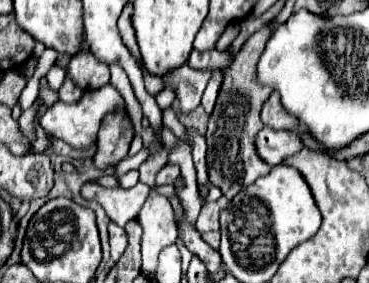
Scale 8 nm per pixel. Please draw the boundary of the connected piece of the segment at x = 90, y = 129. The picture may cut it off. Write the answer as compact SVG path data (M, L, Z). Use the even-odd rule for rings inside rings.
M103 86L99 90L87 90L85 96L75 102L75 104L65 104L65 102L57 102L55 106L51 106L39 120L39 124L55 138L67 142L69 146L73 148L89 148L91 144L95 144L95 138L97 138L97 130L99 130L99 124L103 120L105 114L117 110L117 108L125 108L123 100L121 100L121 94L111 86Z

